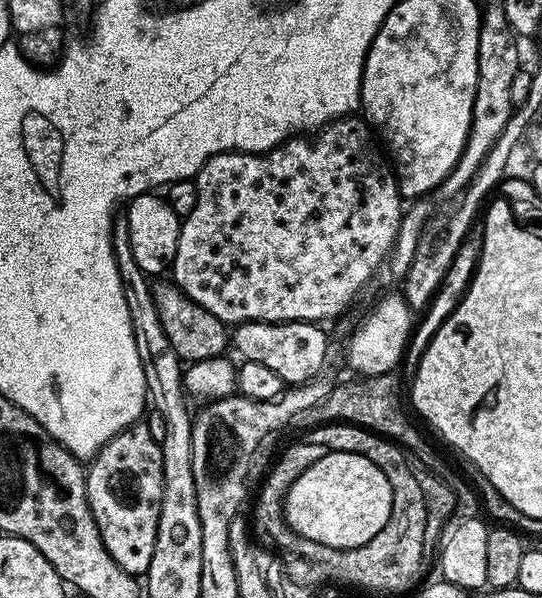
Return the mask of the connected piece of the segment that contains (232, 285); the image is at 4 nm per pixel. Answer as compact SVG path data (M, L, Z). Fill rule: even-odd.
M351 114L340 120L331 120L313 137L314 141L310 141L310 138L291 138L284 146L272 148L268 152L221 152L212 157L197 174L198 193L194 196L194 205L181 221L182 229L172 265L172 283L185 296L192 298L192 302L204 306L208 314L216 314L216 318L228 326L244 324L247 320L269 324L283 324L293 320L326 322L322 320L340 315L361 294L362 287L377 274L378 267L381 269L387 263L404 213L404 197L398 191L395 169L388 160L386 165L382 157L383 149L374 145L375 133L371 125L365 119L357 120L356 117Z

